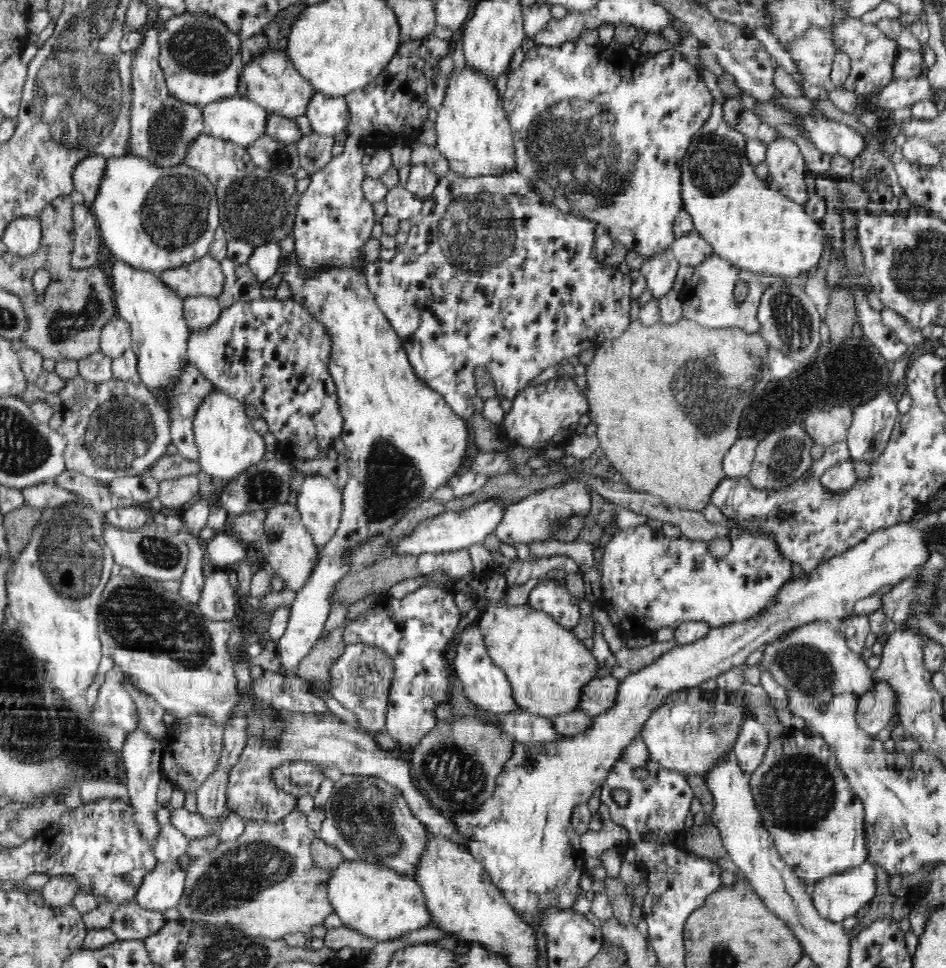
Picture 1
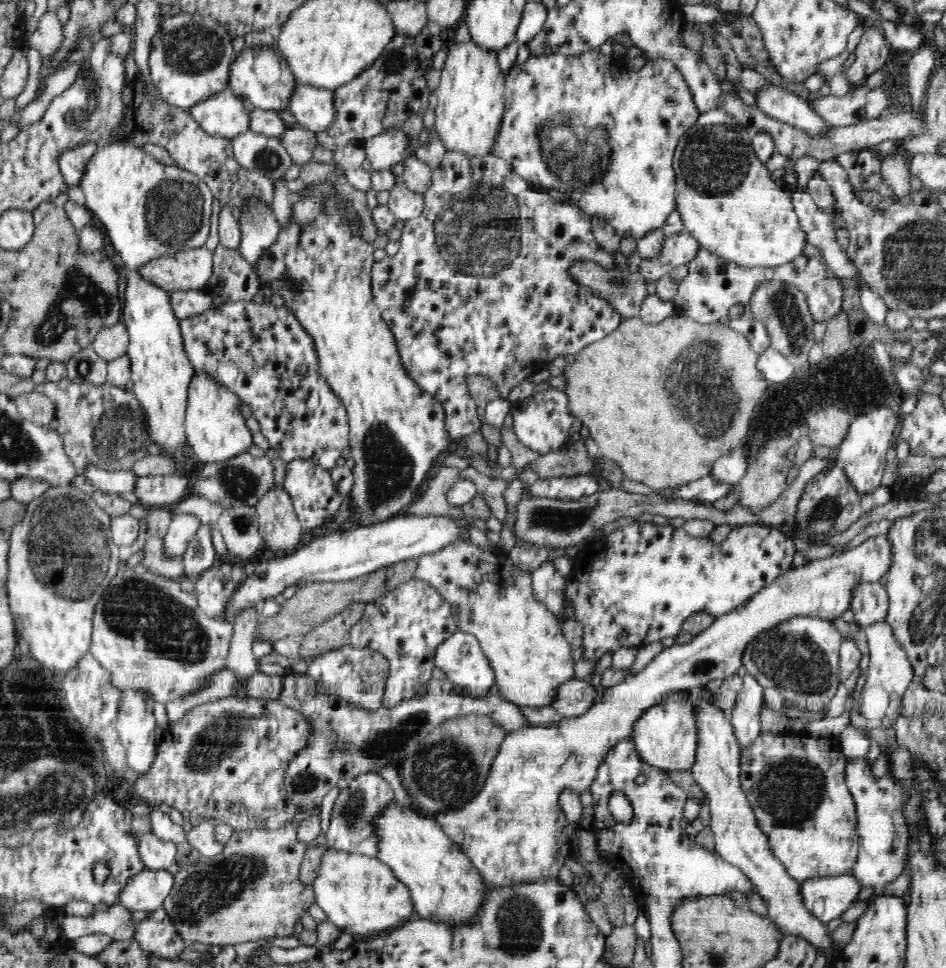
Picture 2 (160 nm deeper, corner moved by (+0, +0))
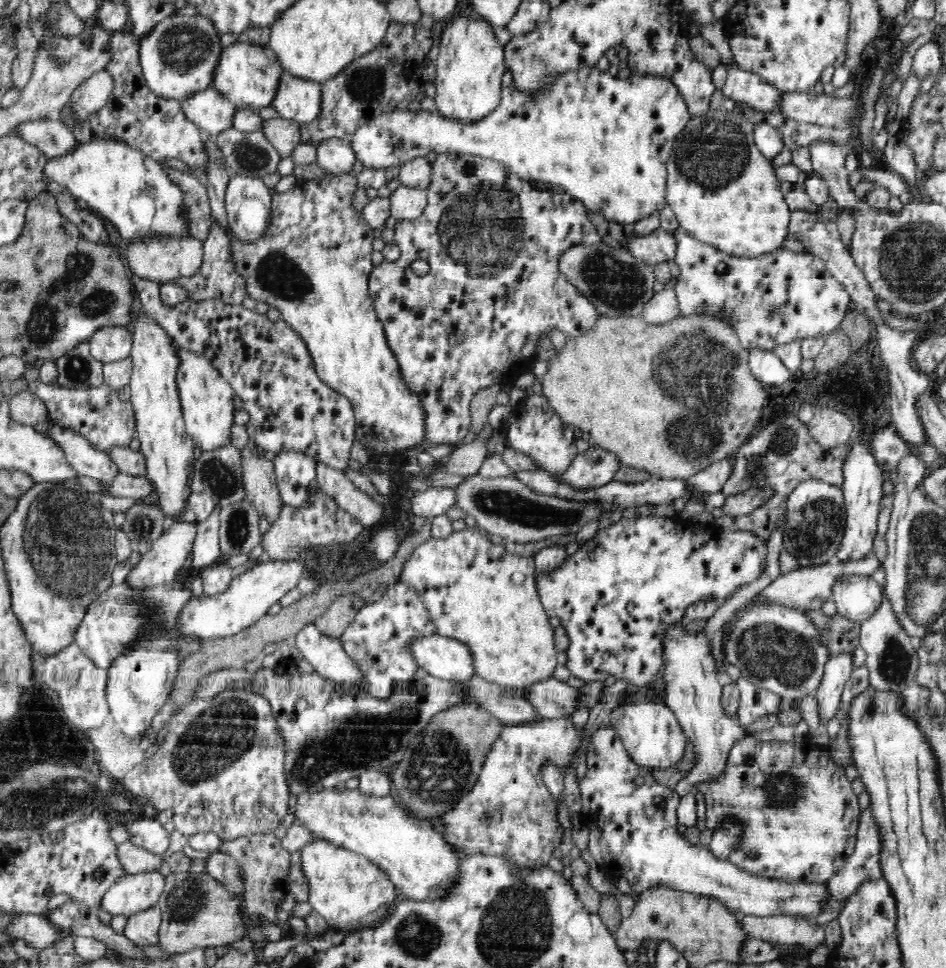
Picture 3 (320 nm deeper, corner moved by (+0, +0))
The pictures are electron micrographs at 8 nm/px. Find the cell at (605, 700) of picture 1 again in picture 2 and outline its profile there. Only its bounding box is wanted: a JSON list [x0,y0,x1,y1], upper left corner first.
[553,679,598,718]

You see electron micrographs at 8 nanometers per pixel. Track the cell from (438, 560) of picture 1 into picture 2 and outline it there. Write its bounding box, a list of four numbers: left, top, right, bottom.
[414,540,575,708]

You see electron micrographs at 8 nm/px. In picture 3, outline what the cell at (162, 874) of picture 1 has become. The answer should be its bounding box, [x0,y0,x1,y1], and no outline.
[99,871,166,917]

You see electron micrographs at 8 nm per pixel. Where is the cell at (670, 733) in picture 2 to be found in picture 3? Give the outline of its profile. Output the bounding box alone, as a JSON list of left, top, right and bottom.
[610,702,689,770]

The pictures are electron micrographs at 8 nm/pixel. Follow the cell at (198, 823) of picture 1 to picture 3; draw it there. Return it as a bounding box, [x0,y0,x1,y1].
[129,812,170,853]

